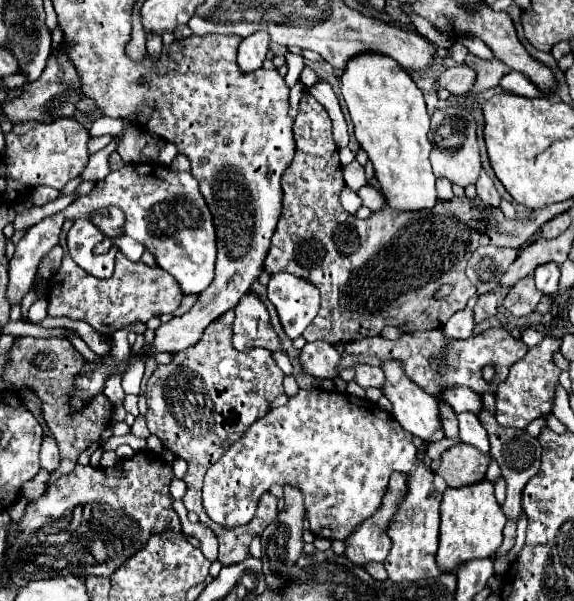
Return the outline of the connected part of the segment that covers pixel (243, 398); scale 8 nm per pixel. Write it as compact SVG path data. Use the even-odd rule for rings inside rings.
M235 311L223 313L219 319L203 331L203 337L189 349L173 355L169 365L159 365L149 377L151 391L147 391L149 411L145 415L147 427L153 435L163 441L163 449L171 451L173 457L181 457L189 463L185 481L189 491L185 495L187 511L195 511L203 525L211 527L219 539L219 561L223 565L239 563L249 553L251 539L279 517L277 497L269 491L261 497L257 513L251 523L239 527L223 527L209 519L201 503L203 479L209 465L217 463L221 455L239 439L243 433L261 417L269 413L269 405L283 393L283 371L277 367L273 353L267 349L237 351L231 345L231 323ZM153 389L159 389L161 403L153 405Z

